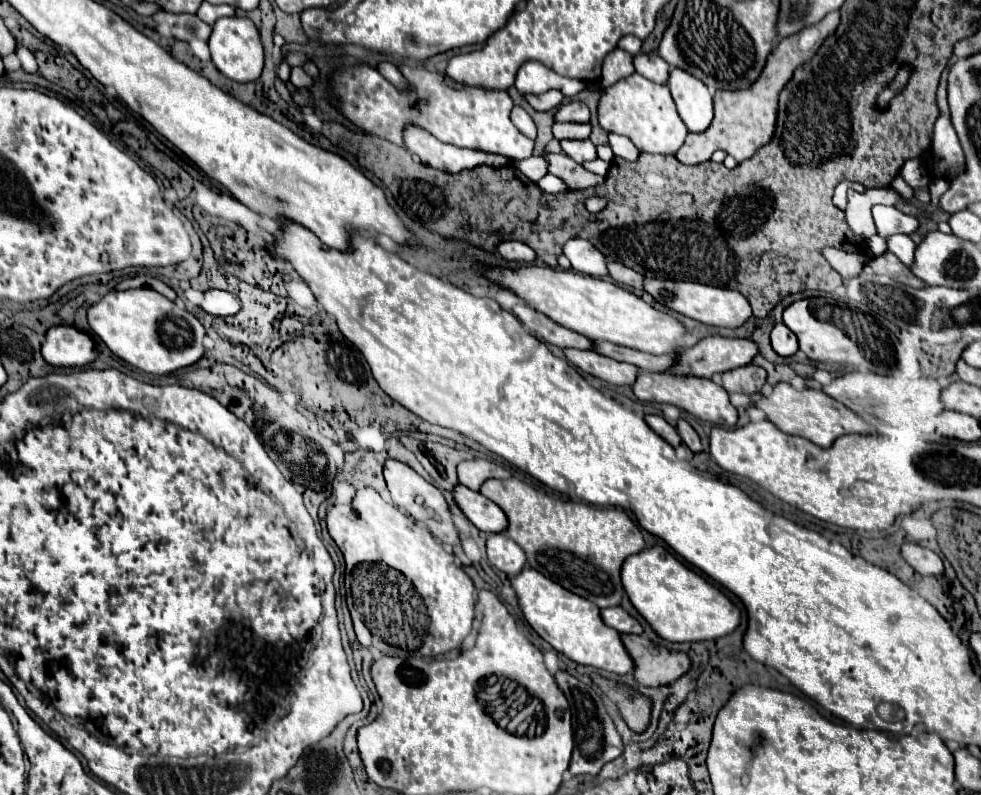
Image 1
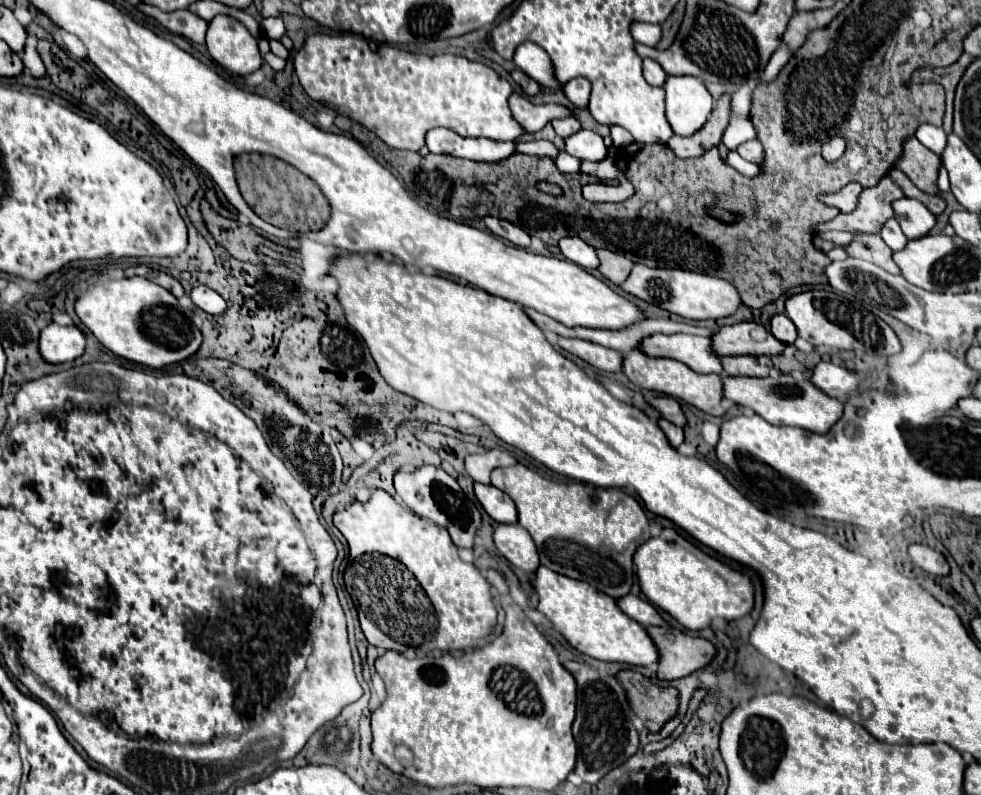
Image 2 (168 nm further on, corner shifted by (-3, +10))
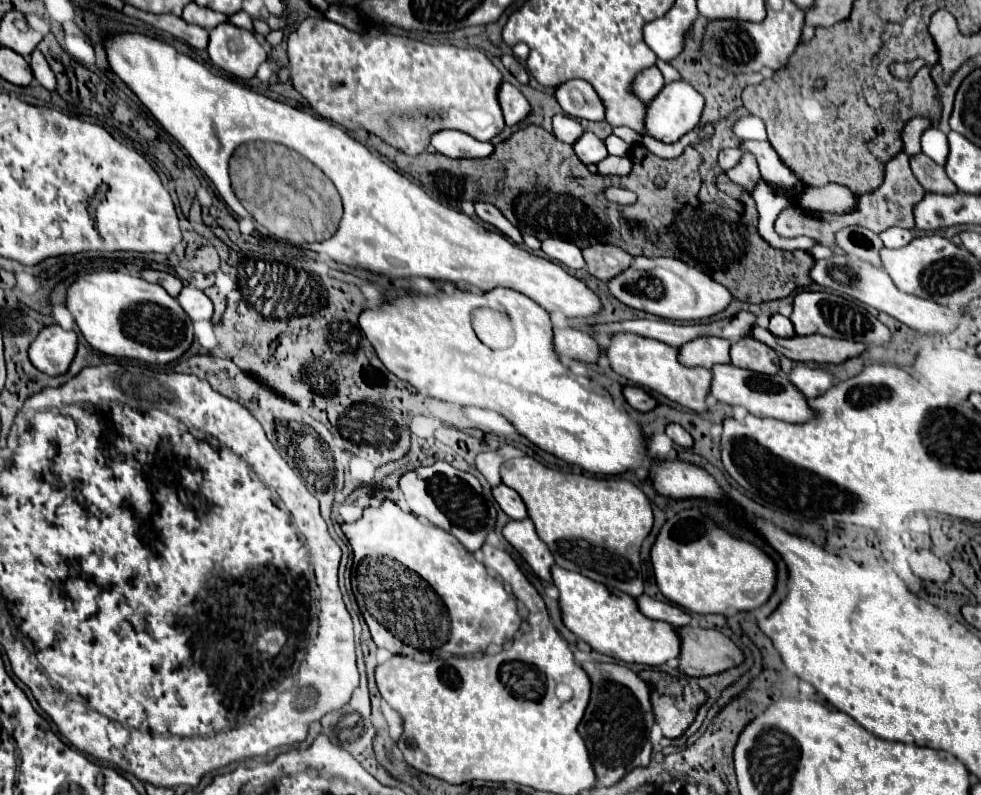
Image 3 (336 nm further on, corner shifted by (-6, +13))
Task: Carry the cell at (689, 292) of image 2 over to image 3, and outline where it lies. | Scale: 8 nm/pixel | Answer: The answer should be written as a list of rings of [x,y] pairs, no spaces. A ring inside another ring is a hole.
[[[634,257],[632,265],[608,283],[608,289],[618,301],[622,301],[628,307],[674,321],[706,319],[710,315],[724,311],[732,301],[732,293],[724,289],[722,283],[712,281],[710,275],[696,271],[696,267],[688,267],[680,259],[668,257]]]

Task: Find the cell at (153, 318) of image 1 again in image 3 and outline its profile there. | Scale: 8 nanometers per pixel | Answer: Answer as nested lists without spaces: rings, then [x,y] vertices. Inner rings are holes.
[[[101,269],[92,275],[80,277],[68,289],[66,305],[68,305],[70,313],[74,315],[76,325],[80,327],[86,341],[104,355],[138,359],[138,361],[146,361],[146,363],[154,363],[154,365],[166,365],[170,361],[176,361],[180,355],[184,355],[194,341],[192,321],[188,319],[188,315],[180,307],[180,303],[174,297],[170,297],[164,287],[160,287],[156,283],[148,283],[140,277],[132,277],[132,275],[128,275],[128,272]]]

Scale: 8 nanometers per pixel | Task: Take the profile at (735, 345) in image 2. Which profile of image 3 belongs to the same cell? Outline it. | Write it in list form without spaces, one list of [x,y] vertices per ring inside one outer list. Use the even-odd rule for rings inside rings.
[[[754,325],[750,335],[760,343],[772,347],[776,353],[792,359],[792,361],[814,361],[814,363],[842,363],[848,357],[860,355],[864,351],[864,343],[844,341],[844,339],[830,339],[824,335],[808,335],[808,337],[790,337],[780,339],[774,337],[768,329]]]

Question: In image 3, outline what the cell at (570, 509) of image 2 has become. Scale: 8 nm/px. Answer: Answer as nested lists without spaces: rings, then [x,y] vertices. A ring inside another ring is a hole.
[[[532,457],[504,461],[500,475],[502,483],[522,497],[538,537],[548,545],[558,567],[586,575],[630,597],[642,595],[640,547],[652,529],[654,515],[646,495],[632,481],[560,473]]]

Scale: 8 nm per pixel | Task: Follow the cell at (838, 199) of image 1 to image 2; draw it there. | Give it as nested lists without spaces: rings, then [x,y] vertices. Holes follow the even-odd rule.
[[[853,182],[853,184],[847,184],[847,186],[843,186],[841,190],[837,190],[837,192],[833,192],[833,194],[823,194],[819,200],[821,200],[823,204],[833,206],[833,208],[837,208],[839,212],[847,214],[847,212],[853,212],[853,210],[857,208],[857,198],[859,198],[861,190],[863,190],[863,188],[861,188],[857,182]]]

